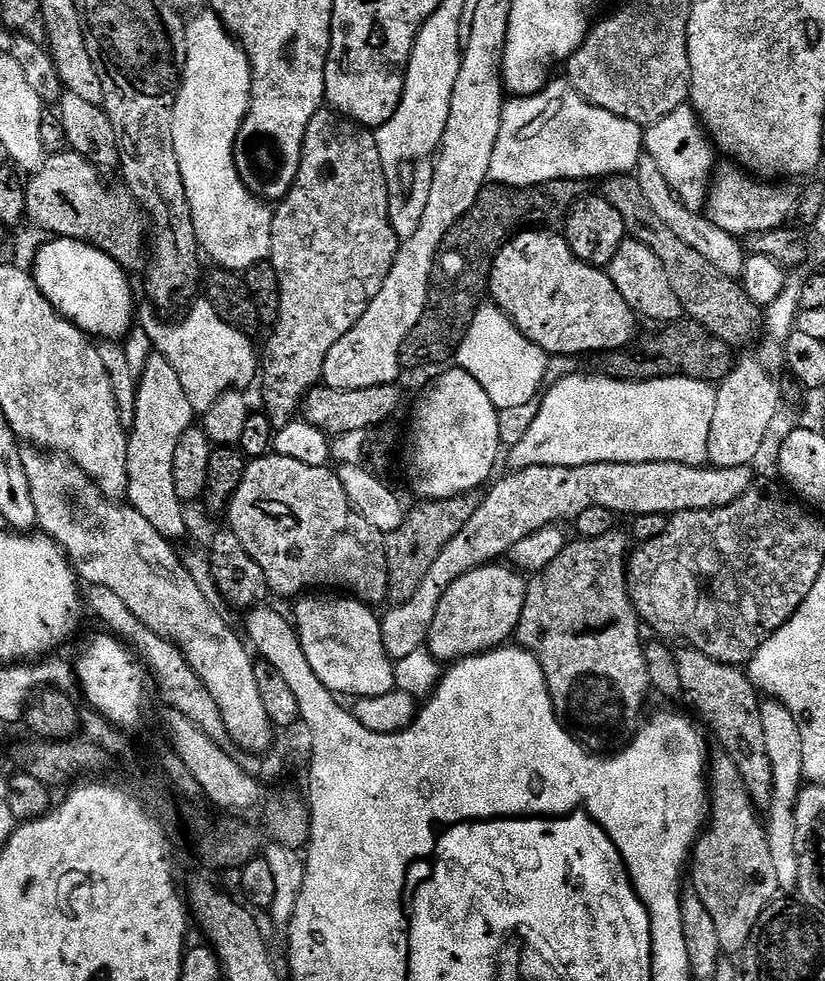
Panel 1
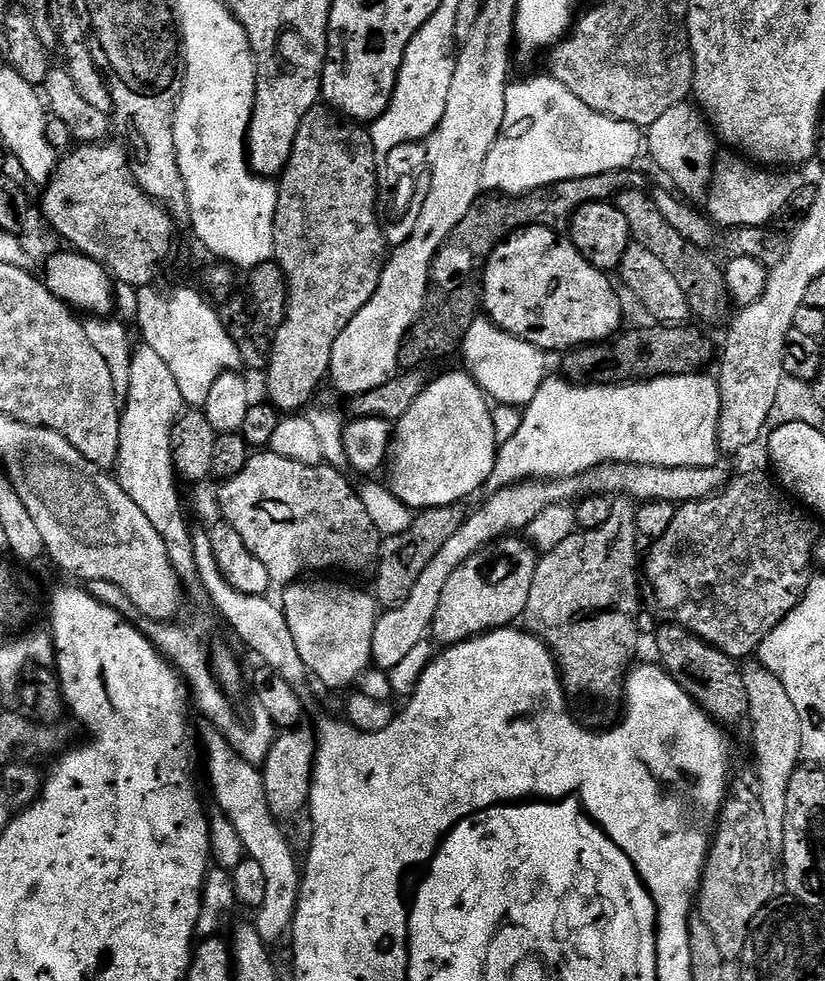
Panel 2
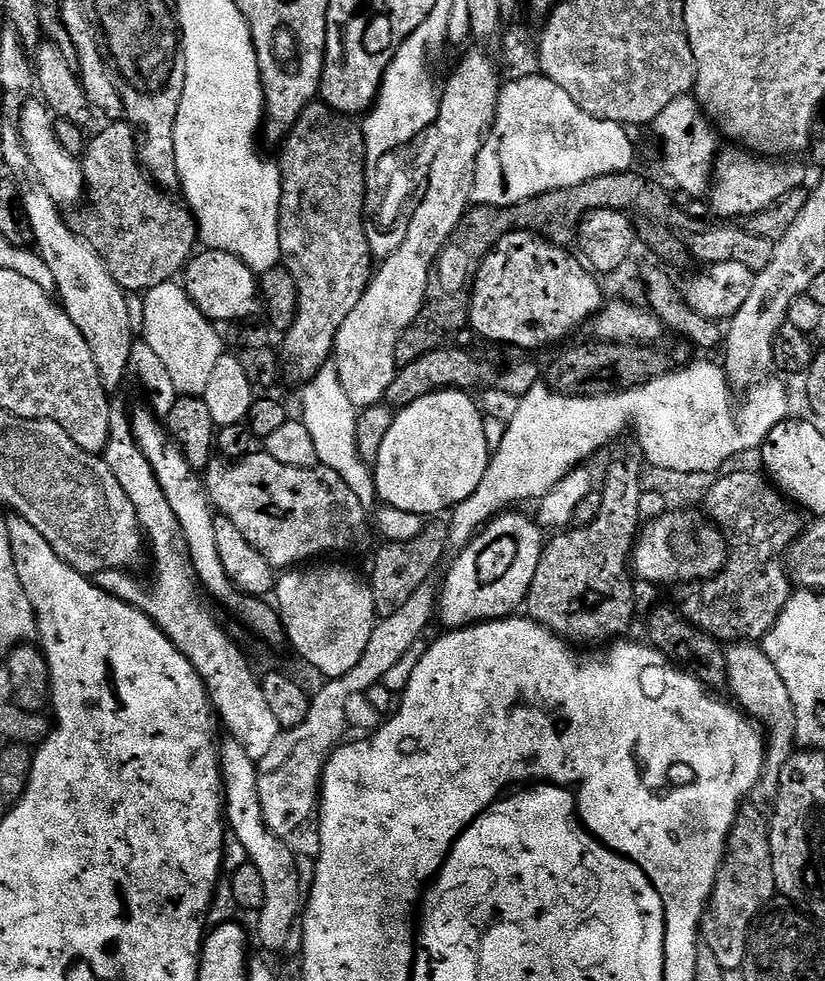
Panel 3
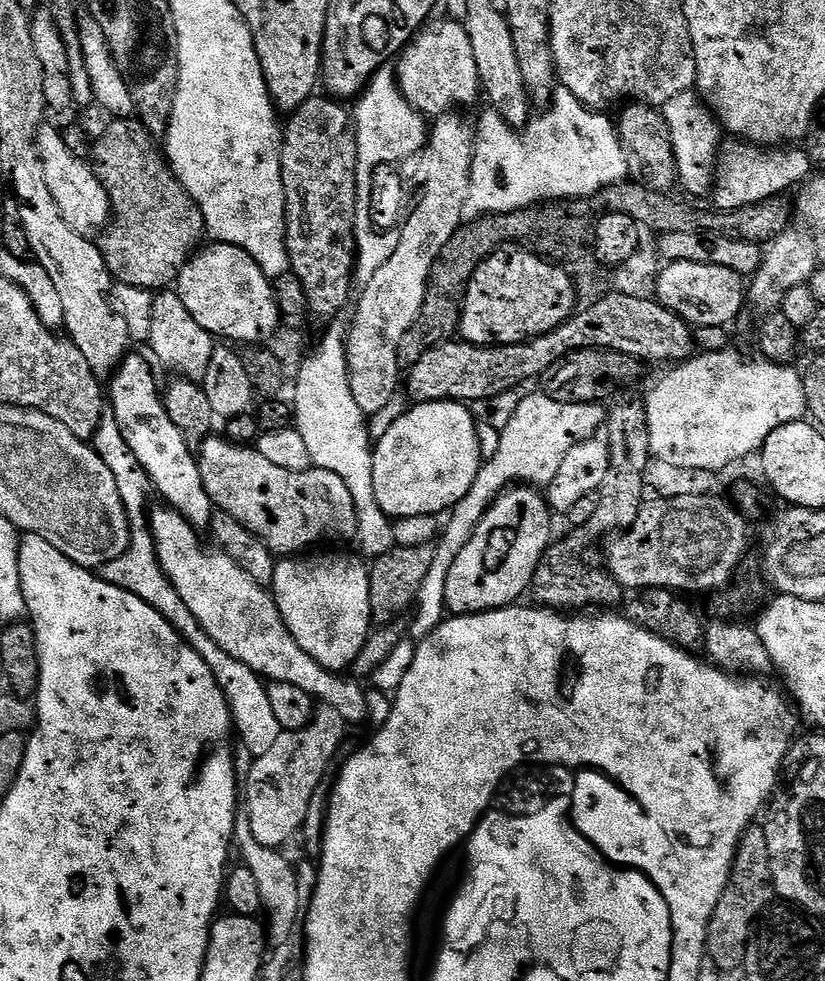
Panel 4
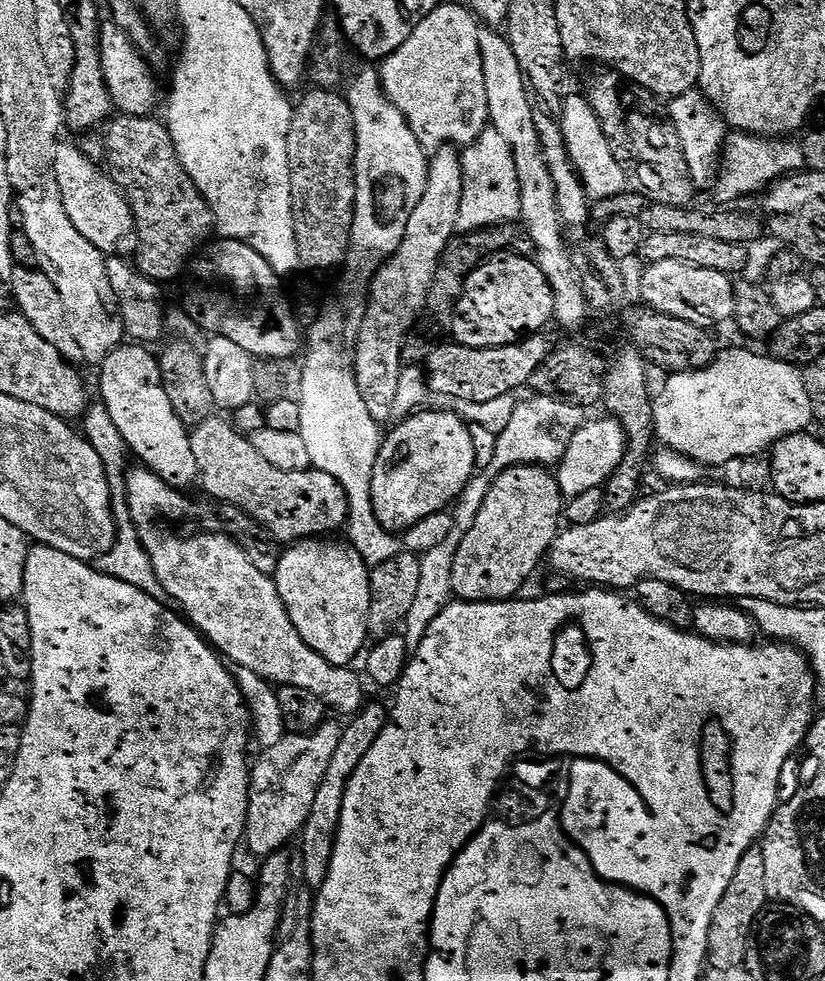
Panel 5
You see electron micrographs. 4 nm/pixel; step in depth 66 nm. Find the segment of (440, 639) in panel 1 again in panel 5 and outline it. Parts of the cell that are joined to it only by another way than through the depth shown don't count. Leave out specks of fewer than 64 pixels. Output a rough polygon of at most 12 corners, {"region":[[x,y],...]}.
{"region":[[539,464],[508,468],[462,538],[453,593],[510,600],[562,528]]}

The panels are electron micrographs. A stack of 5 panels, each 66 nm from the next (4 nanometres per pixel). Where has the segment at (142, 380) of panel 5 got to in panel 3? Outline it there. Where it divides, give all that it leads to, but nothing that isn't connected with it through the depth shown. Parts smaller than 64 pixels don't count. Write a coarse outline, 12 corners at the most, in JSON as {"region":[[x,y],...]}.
{"region":[[151,407],[131,413],[136,445],[174,510],[201,585],[268,644],[284,644],[267,599],[234,590],[218,558],[201,473]]}

